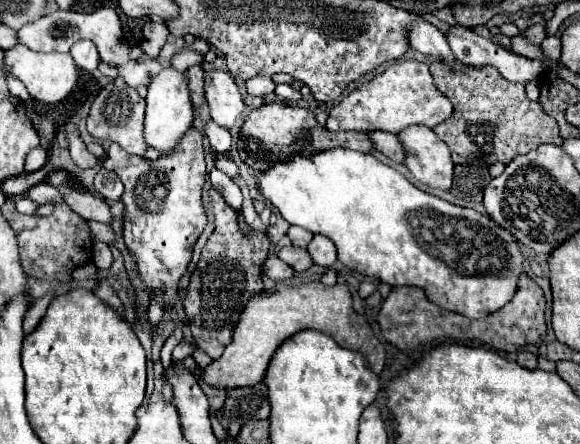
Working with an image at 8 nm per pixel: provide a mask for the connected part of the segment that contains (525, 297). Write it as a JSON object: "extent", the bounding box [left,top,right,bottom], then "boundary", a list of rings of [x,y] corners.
{"extent":[377,275,545,353],"boundary":[[[519,275],[517,291],[509,303],[505,303],[499,311],[487,315],[481,321],[471,321],[459,313],[449,313],[431,301],[427,301],[425,293],[411,287],[393,287],[385,303],[381,305],[381,311],[377,315],[377,323],[381,327],[383,337],[397,345],[405,353],[415,353],[417,343],[427,343],[431,339],[453,339],[453,341],[465,341],[465,339],[477,339],[485,345],[495,347],[497,351],[515,353],[519,347],[525,347],[529,343],[537,343],[545,337],[545,297],[541,287],[527,275]]]}

